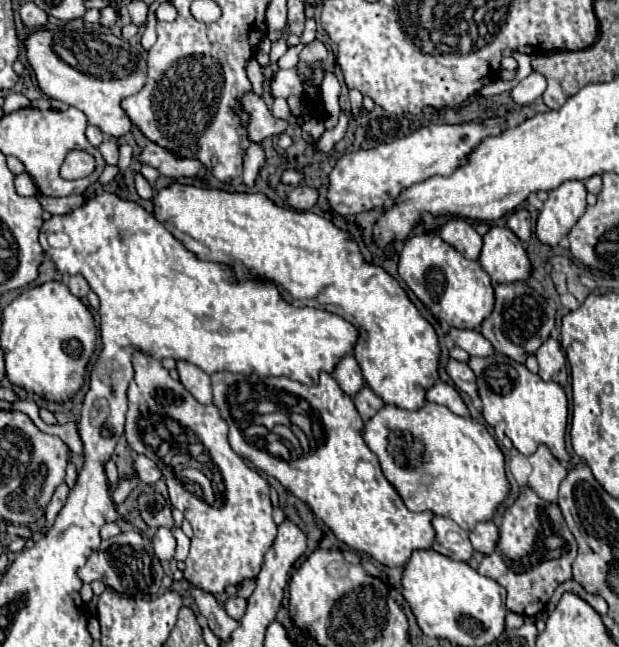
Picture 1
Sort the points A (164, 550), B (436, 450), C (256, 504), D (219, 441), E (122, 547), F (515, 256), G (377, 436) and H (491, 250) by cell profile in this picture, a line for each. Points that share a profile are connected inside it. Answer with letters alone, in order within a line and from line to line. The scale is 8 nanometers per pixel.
A
B G
C D
E
F H

